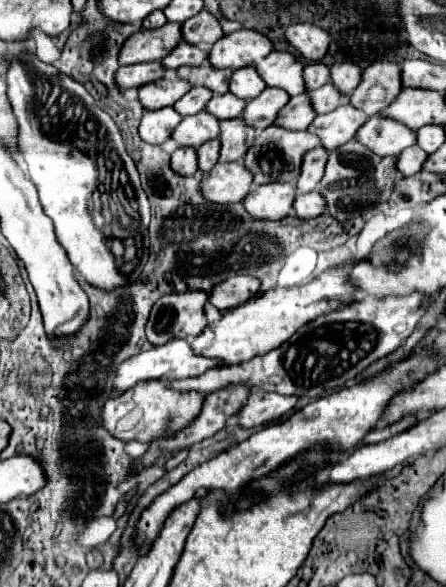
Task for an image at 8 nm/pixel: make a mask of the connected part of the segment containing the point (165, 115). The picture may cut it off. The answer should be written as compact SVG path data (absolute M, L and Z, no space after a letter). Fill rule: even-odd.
M162 107L158 111L148 111L142 117L142 127L138 125L138 133L142 133L142 141L150 145L162 145L170 139L174 127L182 121L182 115L174 111L174 107Z

